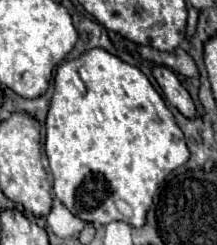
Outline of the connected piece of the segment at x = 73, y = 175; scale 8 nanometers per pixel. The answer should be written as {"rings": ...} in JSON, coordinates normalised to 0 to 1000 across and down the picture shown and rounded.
{"rings":[[[475,196],[401,204],[364,237],[272,261],[207,531],[207,633],[244,718],[253,808],[346,882],[429,914],[567,898],[650,931],[733,751],[788,694],[871,653],[843,539],[677,310]]]}

